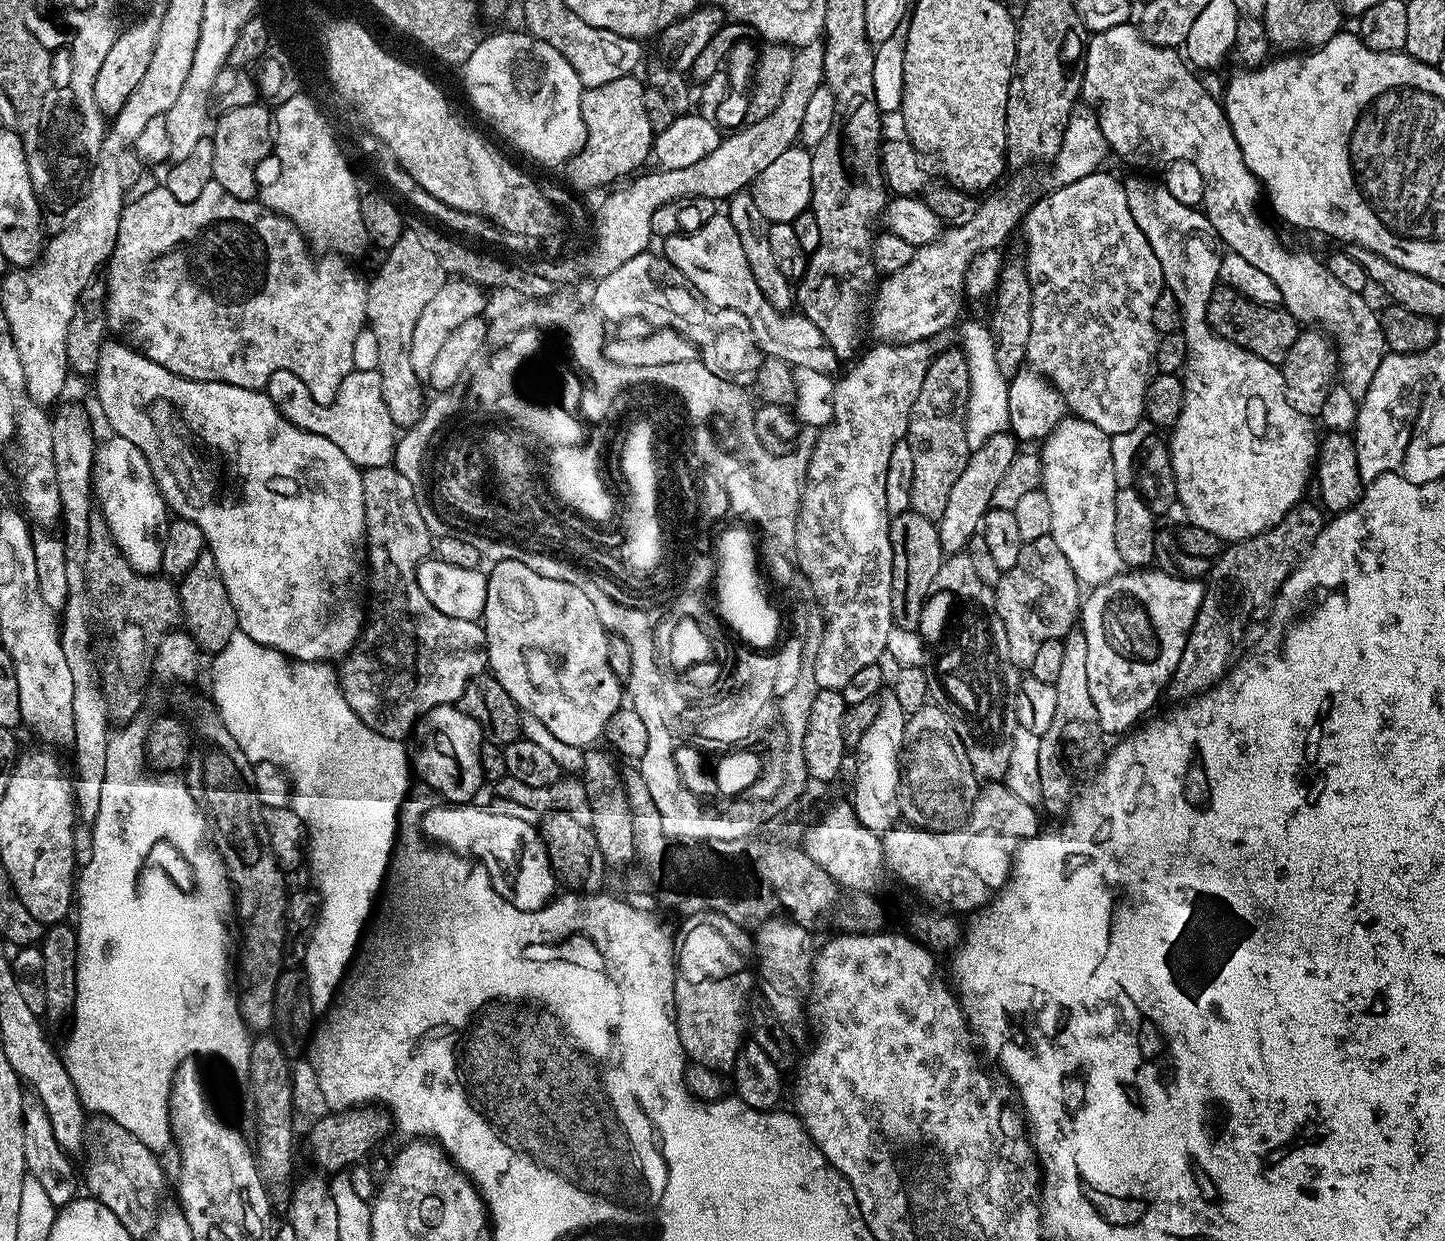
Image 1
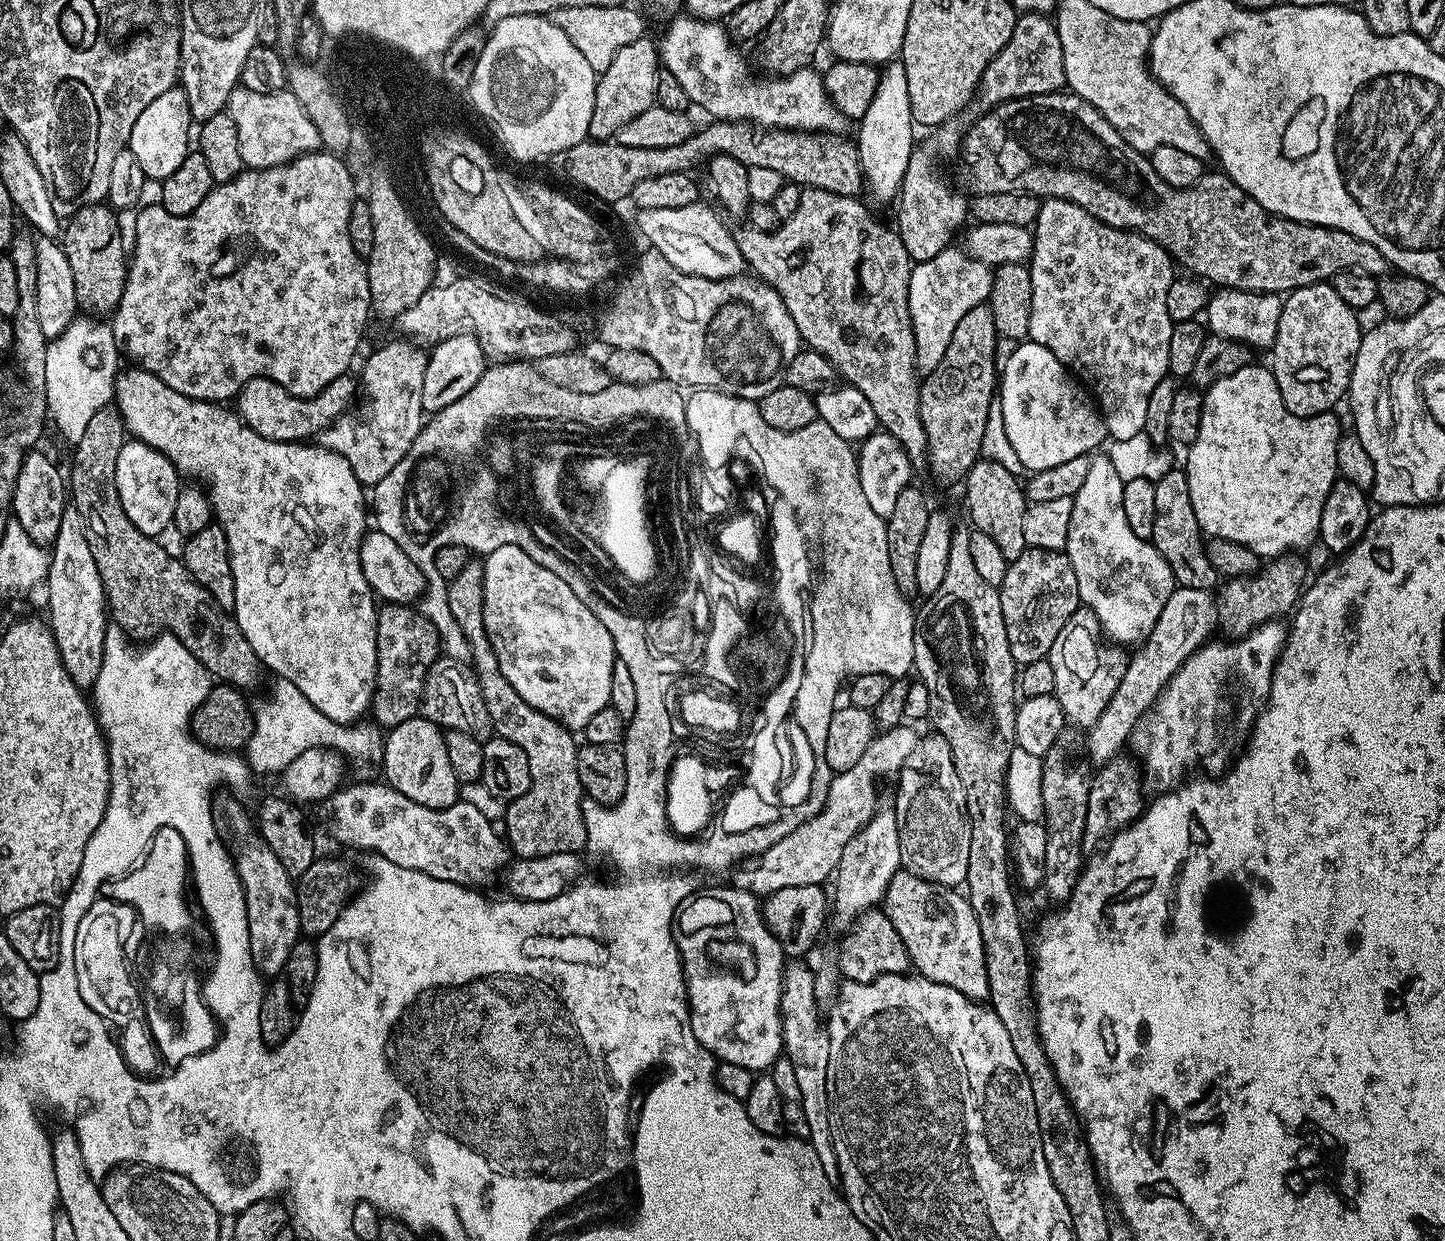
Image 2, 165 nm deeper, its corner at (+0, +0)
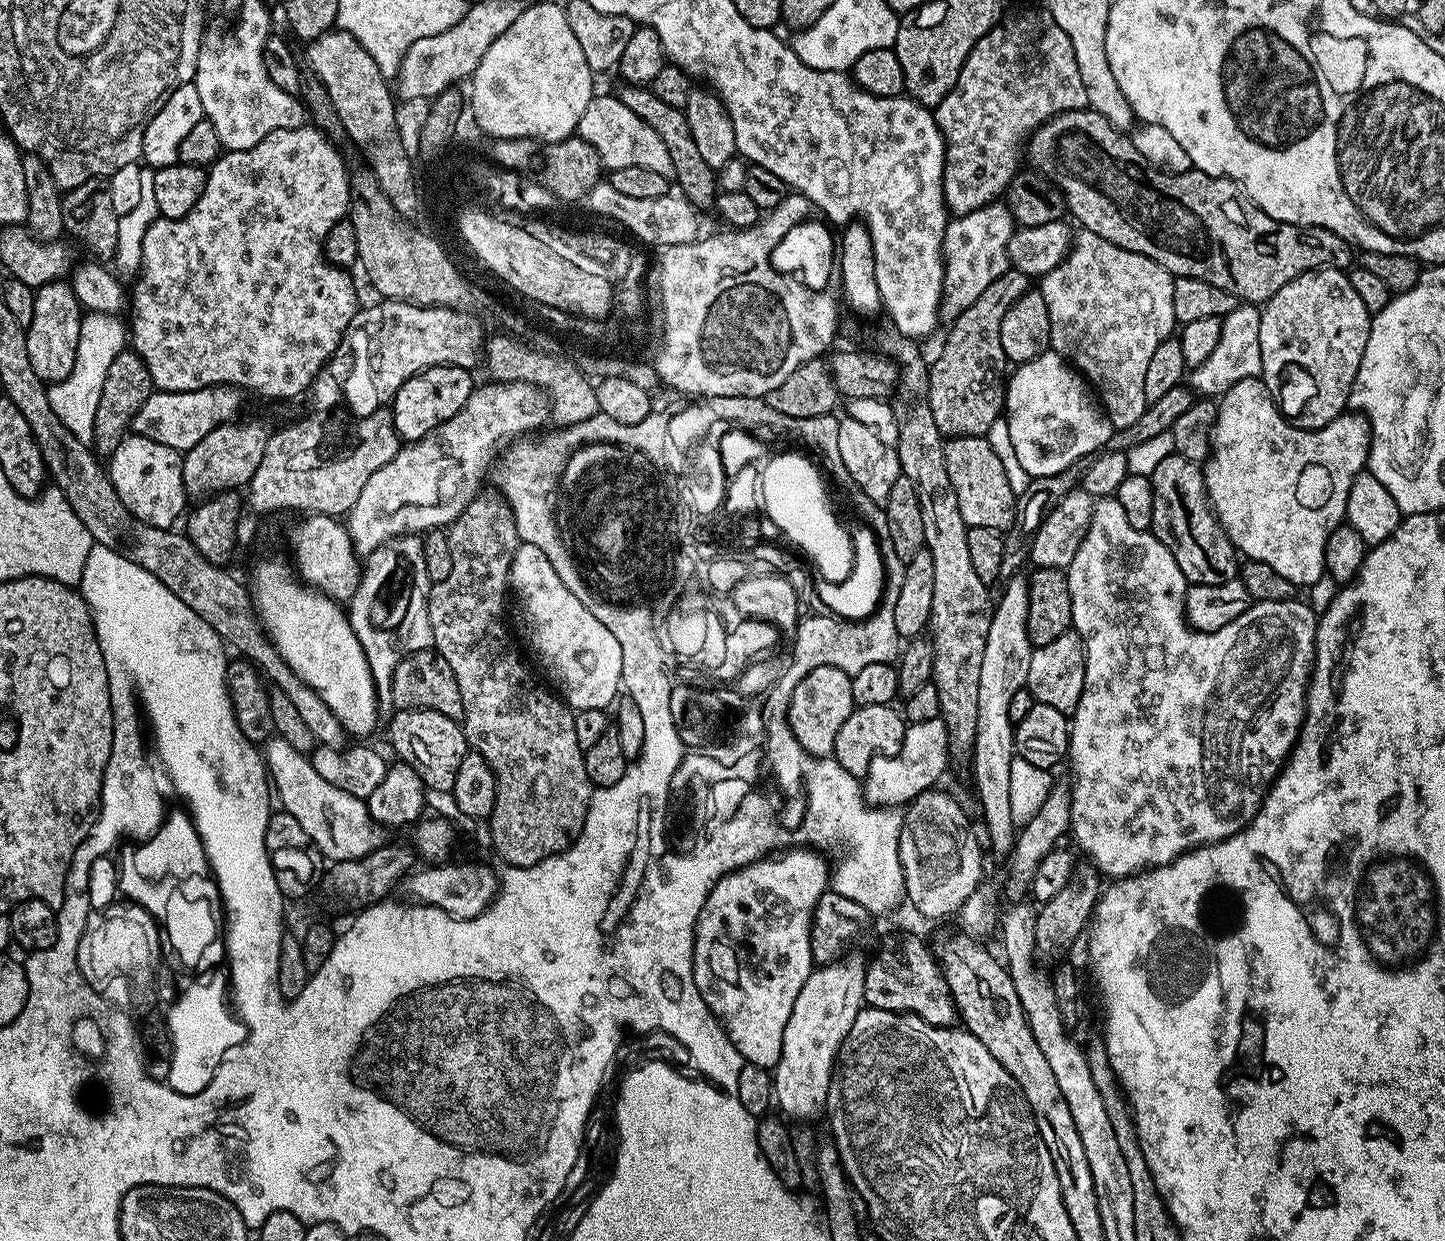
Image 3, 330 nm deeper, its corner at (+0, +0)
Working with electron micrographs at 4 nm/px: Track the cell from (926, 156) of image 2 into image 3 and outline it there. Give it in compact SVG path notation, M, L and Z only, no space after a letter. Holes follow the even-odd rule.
M1047 7L1040 8L1020 8L1017 12L1005 11L996 25L970 50L962 70L958 74L956 87L951 88L942 98L942 102L935 105L934 115L936 125L940 127L940 133L944 135L944 207L948 209L952 216L965 216L982 206L993 203L997 198L1003 197L1008 191L1010 182L1016 177L1016 173L1022 168L1022 153L1025 151L1028 137L1043 126L1052 116L1060 112L1073 112L1079 108L1088 108L1086 98L1086 86L1082 86L1082 74L1078 71L1078 61L1074 58L1074 46L1070 46L1070 38L1066 38L1066 30L1054 22L1054 18L1048 13Z

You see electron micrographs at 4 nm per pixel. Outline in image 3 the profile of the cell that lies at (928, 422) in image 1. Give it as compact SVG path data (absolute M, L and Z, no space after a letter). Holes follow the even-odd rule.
M1009 267L964 313L951 321L952 333L936 361L928 369L928 401L938 422L938 430L945 436L987 436L990 426L1001 419L1006 408L1006 361L1002 350L1002 318L1006 310L1030 291L1030 278L1025 272Z

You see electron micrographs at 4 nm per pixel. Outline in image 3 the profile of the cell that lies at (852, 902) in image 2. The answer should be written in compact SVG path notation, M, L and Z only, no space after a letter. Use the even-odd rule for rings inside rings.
M845 955L835 964L817 967L806 978L806 986L798 990L798 998L794 998L794 1010L790 1014L790 1022L786 1022L786 1030L782 1034L782 1054L774 1069L774 1104L789 1121L812 1122L816 1115L825 1111L828 1103L828 1087L832 1081L832 1071L836 1065L836 1055L850 1034L850 1026L854 1026L854 1018L858 1018L864 1003L864 970L865 957Z

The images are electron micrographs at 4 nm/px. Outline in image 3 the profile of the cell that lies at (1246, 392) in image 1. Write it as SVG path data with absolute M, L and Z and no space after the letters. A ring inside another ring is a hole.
M1246 378L1238 382L1238 386L1230 386L1230 390L1219 397L1218 407L1216 409L1216 425L1212 431L1212 452L1208 459L1204 461L1202 467L1204 470L1204 485L1208 491L1208 502L1212 506L1220 525L1226 530L1230 542L1236 547L1237 553L1241 557L1258 562L1266 562L1282 574L1282 578L1289 580L1292 585L1316 584L1320 576L1325 575L1324 555L1326 554L1326 538L1340 524L1345 523L1346 517L1346 498L1350 498L1350 486L1359 472L1365 471L1368 462L1368 448L1372 445L1372 431L1368 425L1368 420L1363 414L1357 414L1352 410L1345 410L1340 413L1334 422L1330 422L1321 428L1295 428L1293 424L1285 420L1280 409L1276 407L1276 401L1270 394L1270 390L1265 386L1263 379Z

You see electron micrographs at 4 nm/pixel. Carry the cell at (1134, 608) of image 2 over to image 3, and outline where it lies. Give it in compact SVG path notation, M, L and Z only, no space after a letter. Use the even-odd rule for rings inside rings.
M1114 498L1096 500L1086 538L1078 546L1078 554L1068 563L1066 569L1072 603L1072 628L1084 644L1084 685L1078 698L1078 706L1070 714L1068 733L1068 755L1072 760L1072 780L1070 779L1070 836L1085 852L1087 859L1101 877L1113 881L1134 876L1137 872L1147 872L1150 868L1161 868L1171 860L1177 860L1184 852L1200 847L1201 844L1217 844L1243 832L1244 827L1256 816L1266 795L1266 789L1280 774L1291 751L1300 737L1300 727L1304 725L1304 713L1308 703L1308 685L1312 678L1312 662L1316 658L1317 613L1312 613L1308 604L1299 598L1282 602L1256 602L1230 626L1213 632L1197 632L1188 627L1184 619L1184 599L1190 587L1188 579L1178 570L1174 554L1151 531L1134 530L1126 522L1122 502Z

